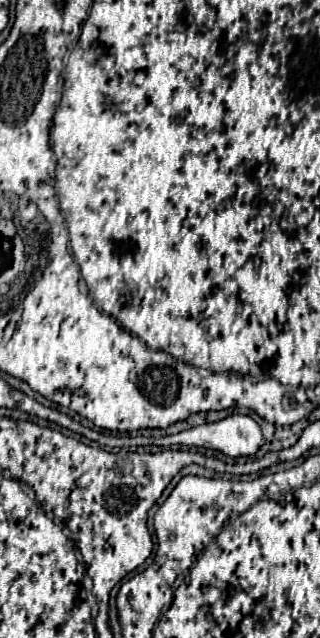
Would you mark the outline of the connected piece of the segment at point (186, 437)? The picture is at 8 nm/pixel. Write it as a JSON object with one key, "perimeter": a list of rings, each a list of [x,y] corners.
{"perimeter":[[[230,415],[222,421],[216,421],[216,423],[204,423],[200,427],[192,427],[188,431],[182,431],[178,435],[168,435],[168,437],[162,437],[162,439],[150,439],[154,445],[160,445],[160,447],[170,447],[170,445],[188,445],[188,447],[212,447],[212,449],[218,449],[222,451],[224,455],[228,457],[246,457],[246,455],[254,455],[262,443],[264,443],[264,435],[262,435],[262,429],[260,425],[248,417],[248,415]]]}

